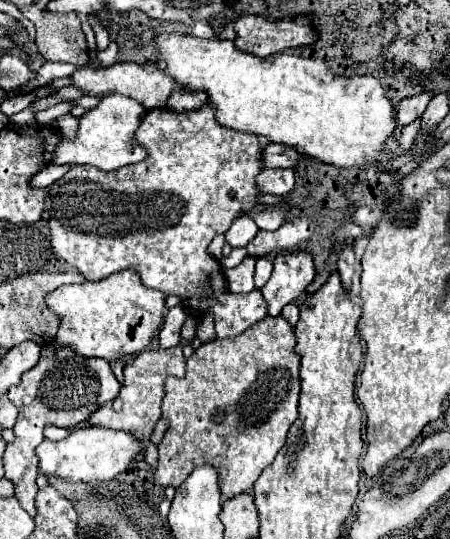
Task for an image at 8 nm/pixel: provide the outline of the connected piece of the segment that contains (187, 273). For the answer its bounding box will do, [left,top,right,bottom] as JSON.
[44,102,266,338]

